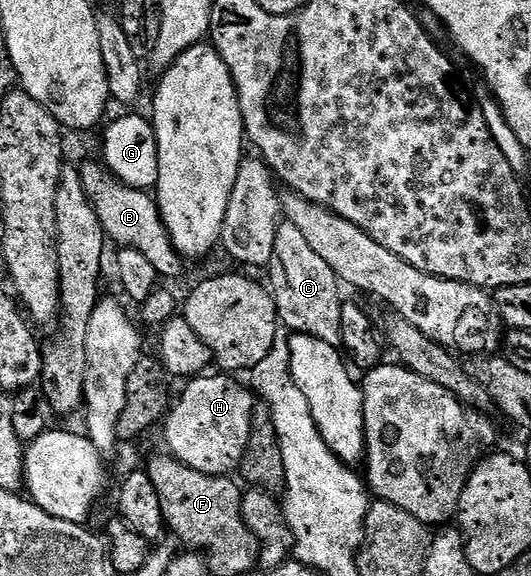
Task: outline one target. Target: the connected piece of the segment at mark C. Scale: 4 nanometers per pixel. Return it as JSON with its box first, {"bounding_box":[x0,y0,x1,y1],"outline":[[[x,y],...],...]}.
{"bounding_box":[265,221,344,348],"outline":[[[283,221],[277,229],[273,245],[273,257],[265,268],[265,274],[271,278],[269,290],[275,298],[275,308],[279,322],[288,332],[296,335],[312,335],[323,342],[338,348],[341,344],[341,309],[344,296],[339,296],[341,280],[335,276],[333,269],[325,265],[317,253],[309,246],[297,229],[297,225]]]}

